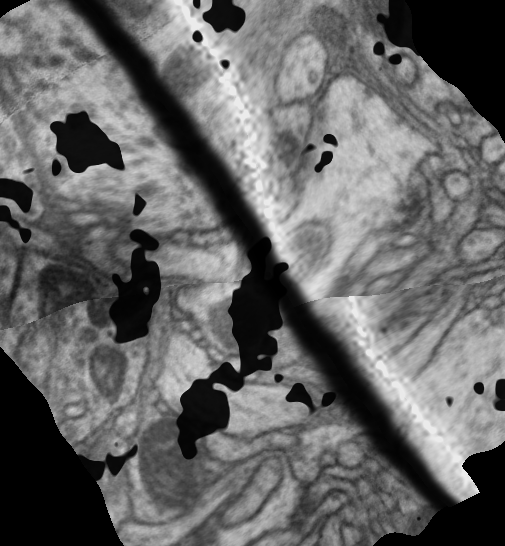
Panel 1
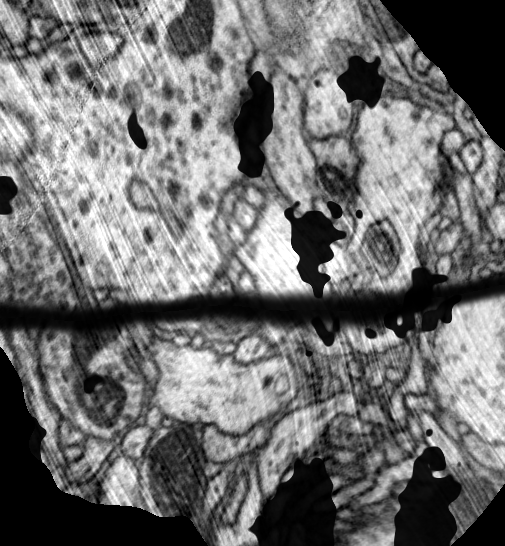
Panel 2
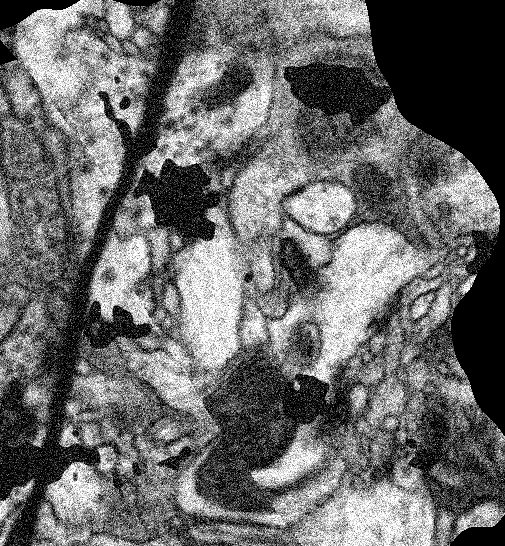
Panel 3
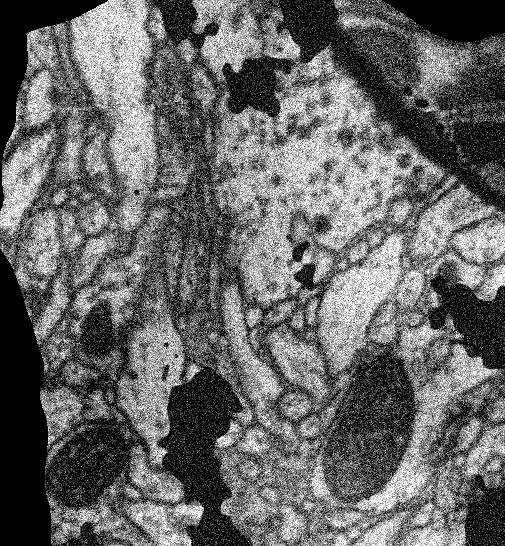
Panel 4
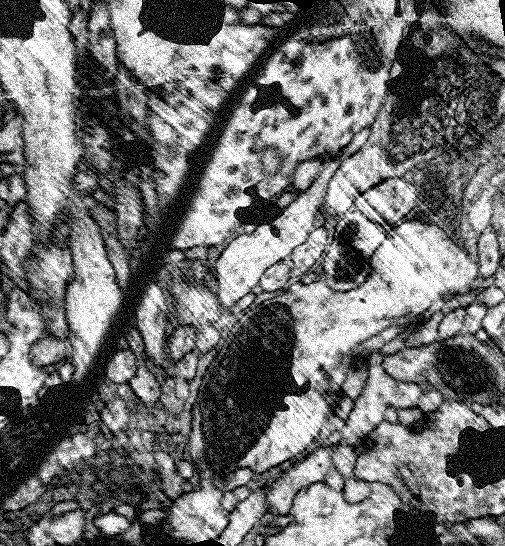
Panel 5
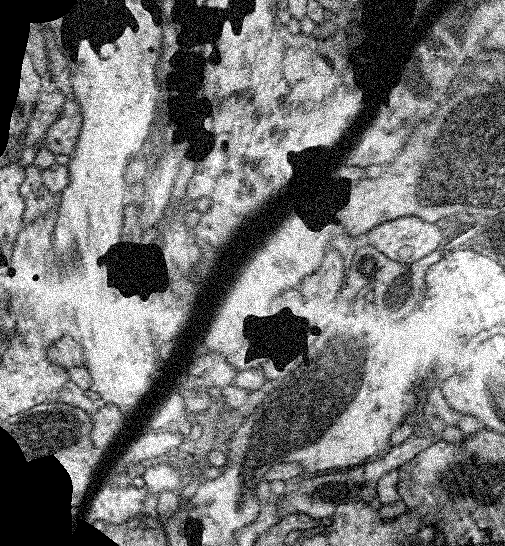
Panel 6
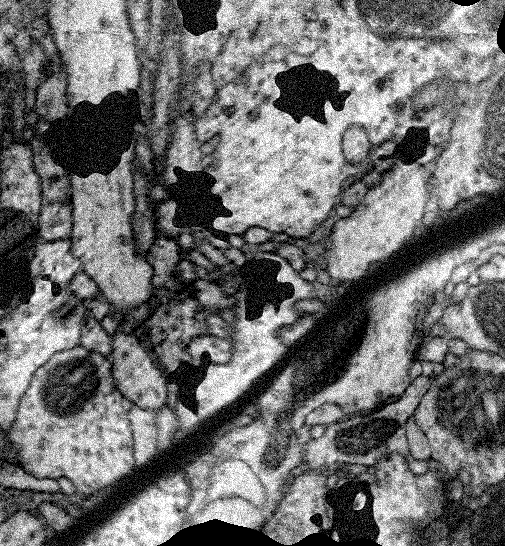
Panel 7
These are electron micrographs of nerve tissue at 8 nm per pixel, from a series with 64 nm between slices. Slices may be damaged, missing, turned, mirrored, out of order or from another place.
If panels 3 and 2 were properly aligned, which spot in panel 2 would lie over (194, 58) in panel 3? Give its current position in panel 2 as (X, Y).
(151, 0)

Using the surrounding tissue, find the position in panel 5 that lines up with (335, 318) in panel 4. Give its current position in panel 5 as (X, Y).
(231, 268)

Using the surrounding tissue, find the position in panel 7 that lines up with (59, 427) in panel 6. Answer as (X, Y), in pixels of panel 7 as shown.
(82, 375)

